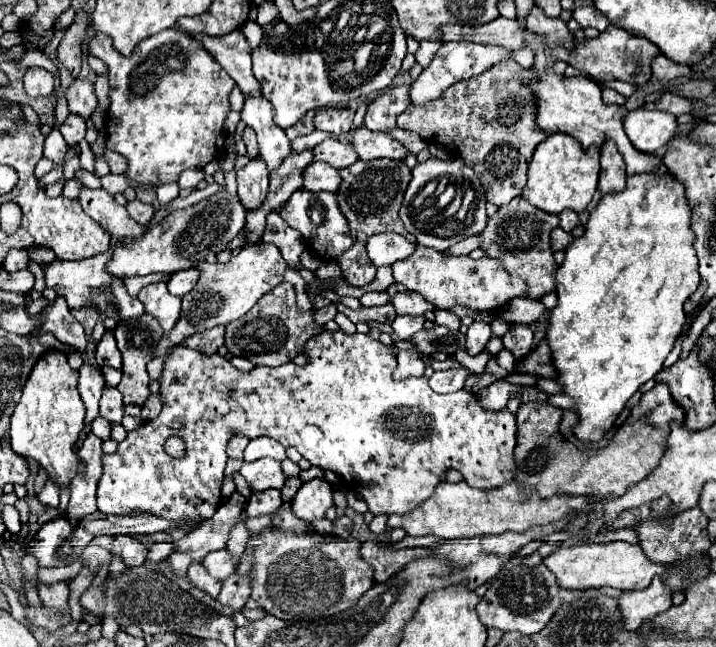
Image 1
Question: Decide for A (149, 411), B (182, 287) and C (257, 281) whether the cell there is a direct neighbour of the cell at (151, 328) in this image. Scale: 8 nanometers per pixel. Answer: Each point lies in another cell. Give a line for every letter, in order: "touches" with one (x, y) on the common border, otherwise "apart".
A: touches (146, 399)
B: apart
C: touches (155, 344)

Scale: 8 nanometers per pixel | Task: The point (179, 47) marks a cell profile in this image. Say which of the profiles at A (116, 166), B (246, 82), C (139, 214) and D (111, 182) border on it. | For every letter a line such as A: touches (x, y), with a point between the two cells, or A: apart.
A: touches (121, 155)
B: touches (215, 59)
C: touches (146, 203)
D: touches (127, 179)

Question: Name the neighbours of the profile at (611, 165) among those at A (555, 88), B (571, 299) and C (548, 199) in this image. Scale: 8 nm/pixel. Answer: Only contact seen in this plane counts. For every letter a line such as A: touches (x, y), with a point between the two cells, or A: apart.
A: touches (619, 153)
B: touches (620, 191)
C: touches (599, 167)

